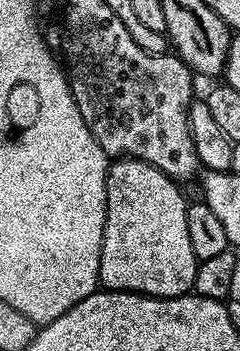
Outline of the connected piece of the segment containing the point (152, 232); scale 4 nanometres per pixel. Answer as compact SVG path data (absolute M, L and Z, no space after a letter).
M124 157L115 160L106 171L106 226L102 236L100 251L100 271L98 280L101 288L116 293L140 293L143 297L180 297L189 294L195 288L194 280L200 262L199 255L194 254L194 241L190 238L190 217L186 214L186 197L181 193L179 182L174 181L164 171L152 167L152 163L144 163L135 157Z

